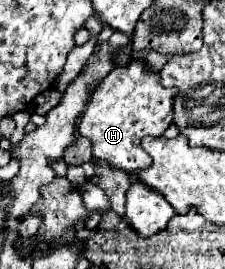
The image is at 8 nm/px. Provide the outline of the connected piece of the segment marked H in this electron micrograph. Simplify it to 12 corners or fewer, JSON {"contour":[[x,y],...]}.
{"contour":[[140,61],[114,67],[78,123],[94,159],[152,165],[140,137],[172,123],[176,91]]}

